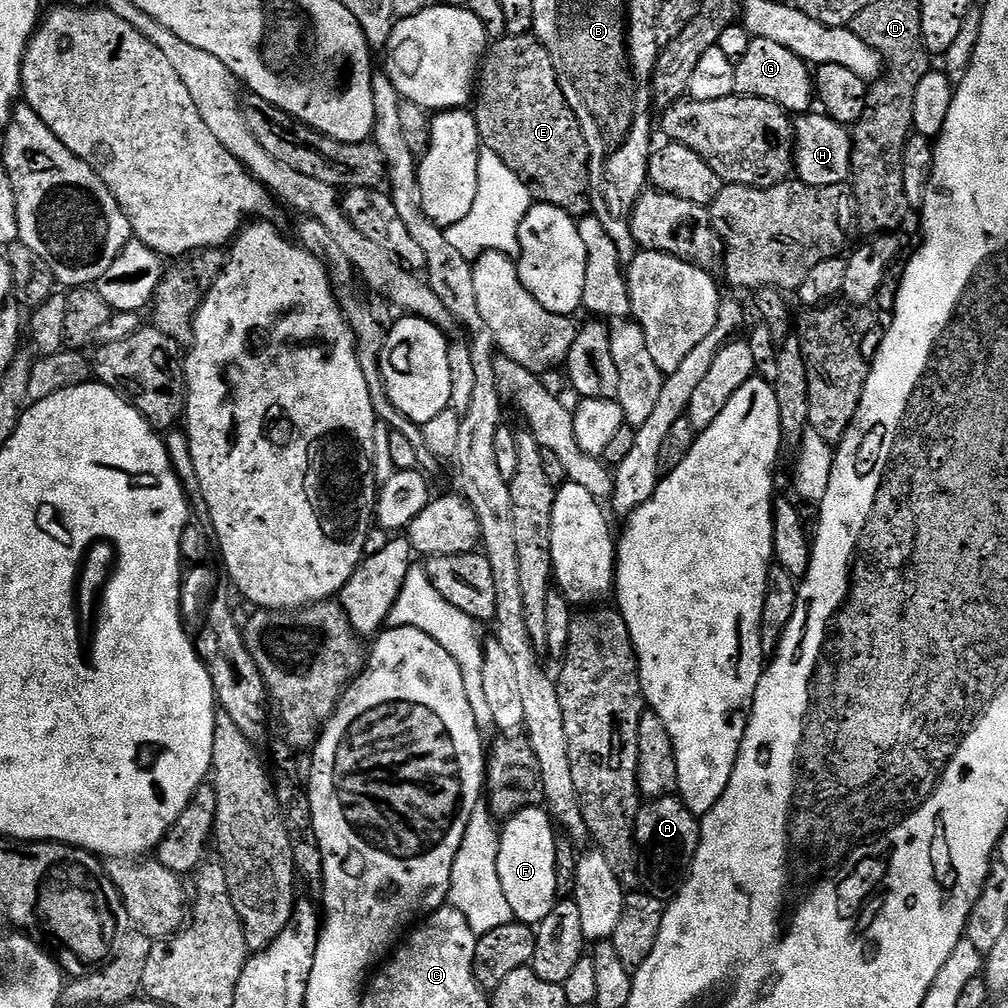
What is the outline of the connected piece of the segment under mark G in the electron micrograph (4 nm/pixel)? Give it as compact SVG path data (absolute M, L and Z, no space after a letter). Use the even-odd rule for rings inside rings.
M756 38L736 64L736 92L741 96L772 100L781 104L789 114L807 114L813 111L814 97L818 91L808 61L778 42Z

